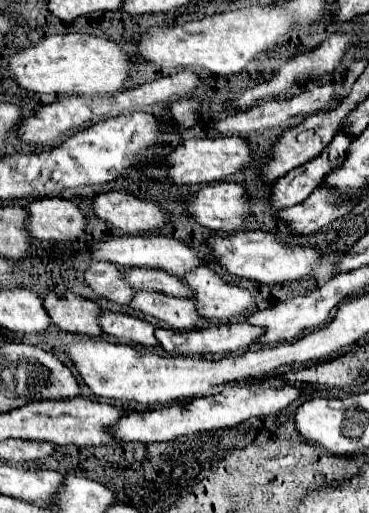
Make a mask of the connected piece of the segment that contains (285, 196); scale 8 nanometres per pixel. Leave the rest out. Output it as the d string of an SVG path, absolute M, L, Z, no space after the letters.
M338 133L330 145L312 161L288 171L284 177L280 177L274 183L274 193L272 193L272 203L274 209L284 209L298 205L300 201L308 199L308 195L322 185L326 175L340 167L346 161L348 147L352 143L352 137L346 133Z

